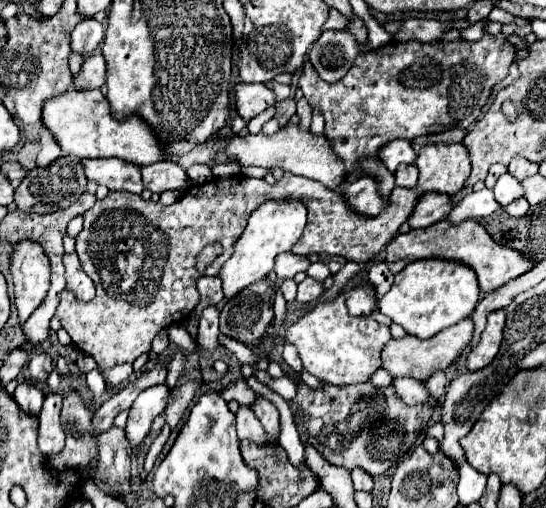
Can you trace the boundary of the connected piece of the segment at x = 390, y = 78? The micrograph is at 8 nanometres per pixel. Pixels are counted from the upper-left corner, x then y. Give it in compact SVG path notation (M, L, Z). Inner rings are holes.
M483 33L483 37L475 43L463 39L431 41L431 43L421 43L417 39L405 43L391 41L379 49L359 53L349 73L337 83L323 81L317 75L317 71L309 65L309 61L305 61L297 85L307 97L309 105L321 109L325 117L325 135L331 147L343 159L347 171L351 173L357 169L357 157L377 155L381 145L393 139L411 141L421 135L441 133L453 127L471 127L481 117L491 97L491 89L507 77L509 67L513 63L513 55L515 55L515 47L509 45L503 35L489 35L489 33Z

